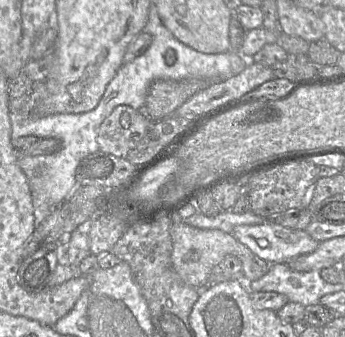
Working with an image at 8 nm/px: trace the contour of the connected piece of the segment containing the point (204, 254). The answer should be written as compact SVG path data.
M173 217L170 228L173 243L171 255L172 267L180 278L197 290L206 288L207 279L211 270L219 265L227 255L233 255L242 263L243 281L249 283L263 277L270 268L270 263L253 254L245 245L238 242L231 234L219 229L199 229Z

